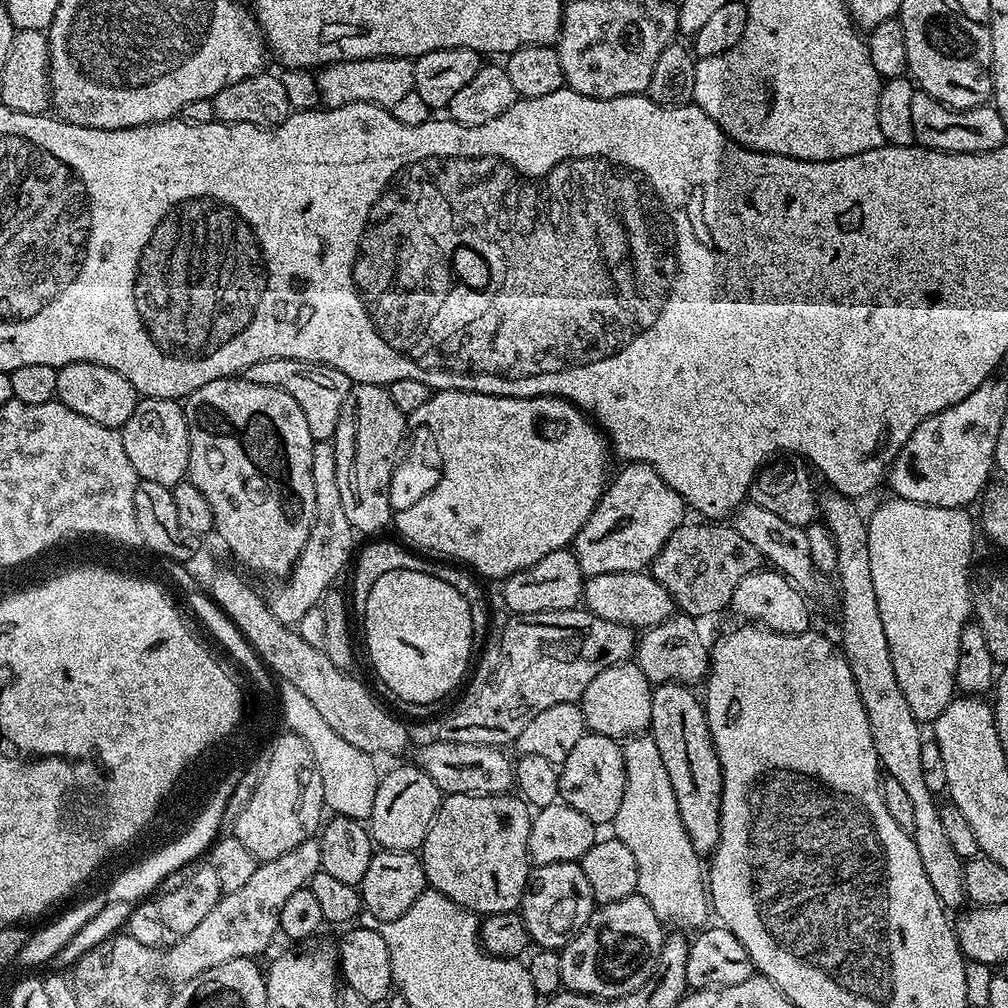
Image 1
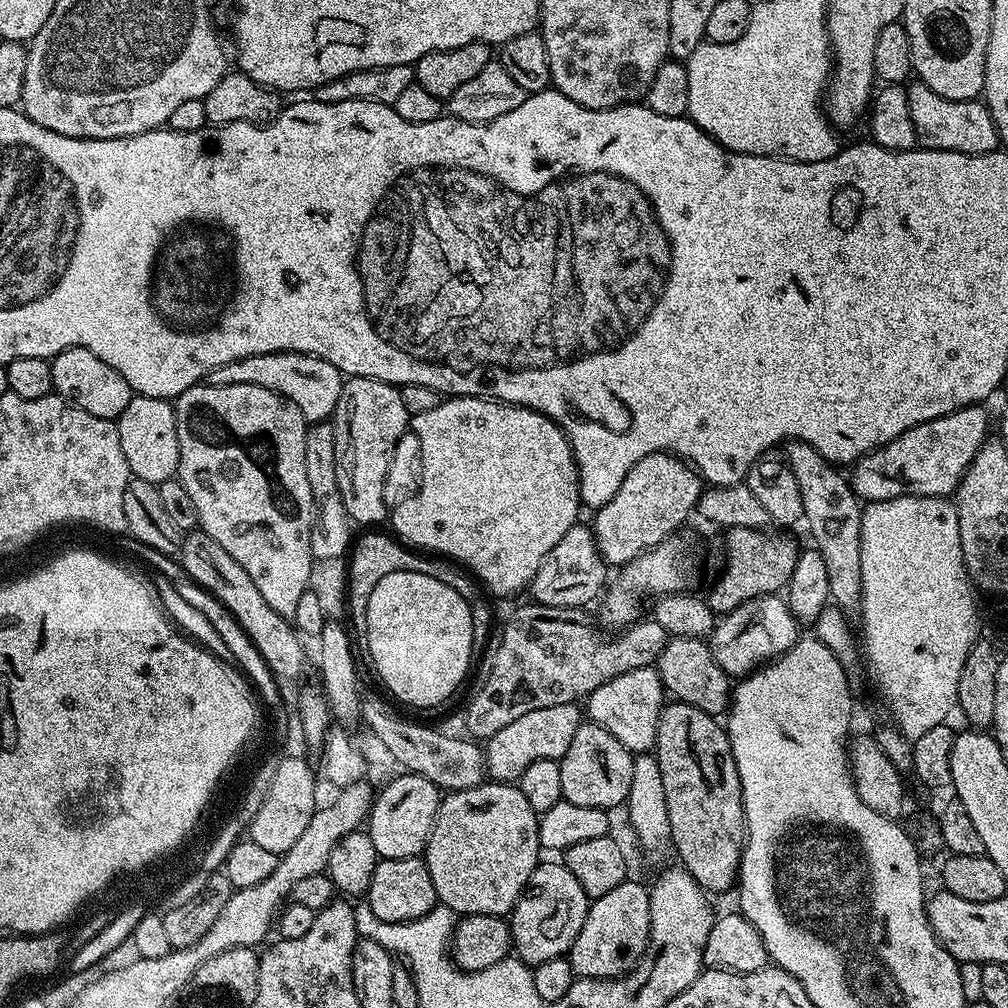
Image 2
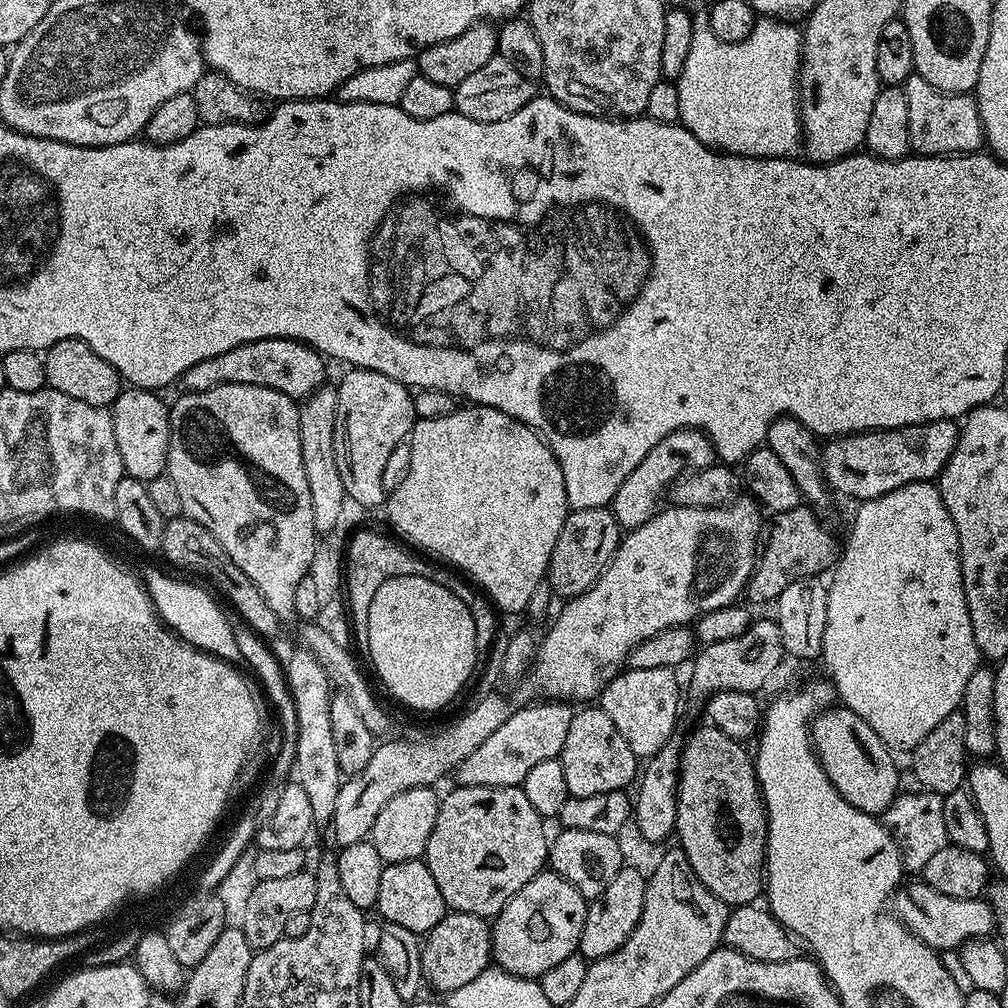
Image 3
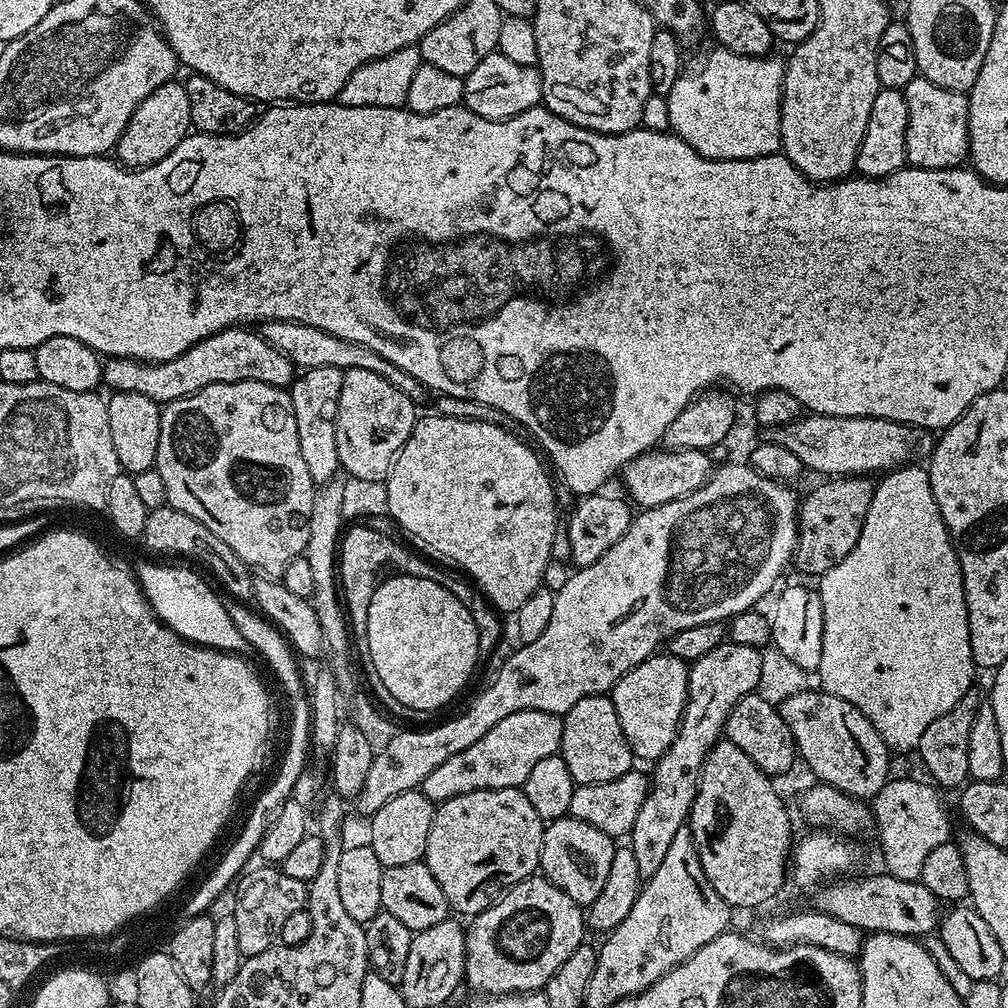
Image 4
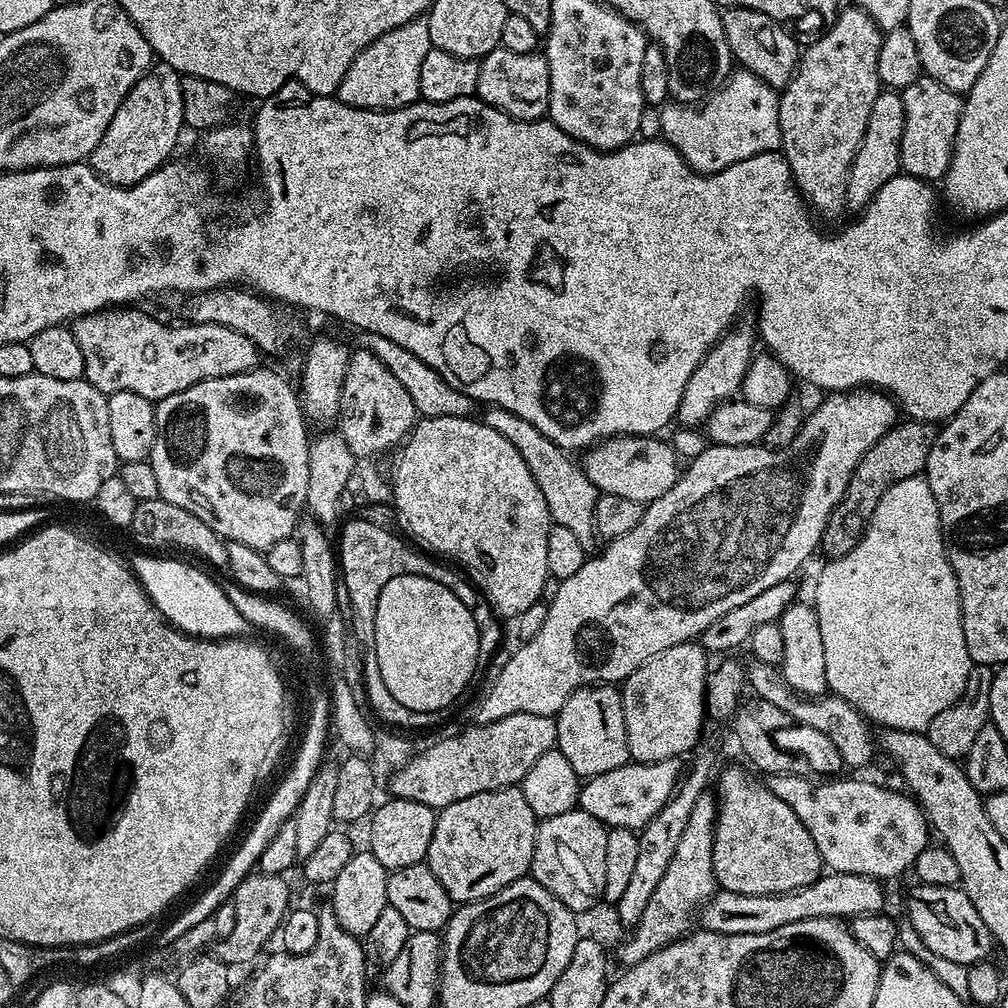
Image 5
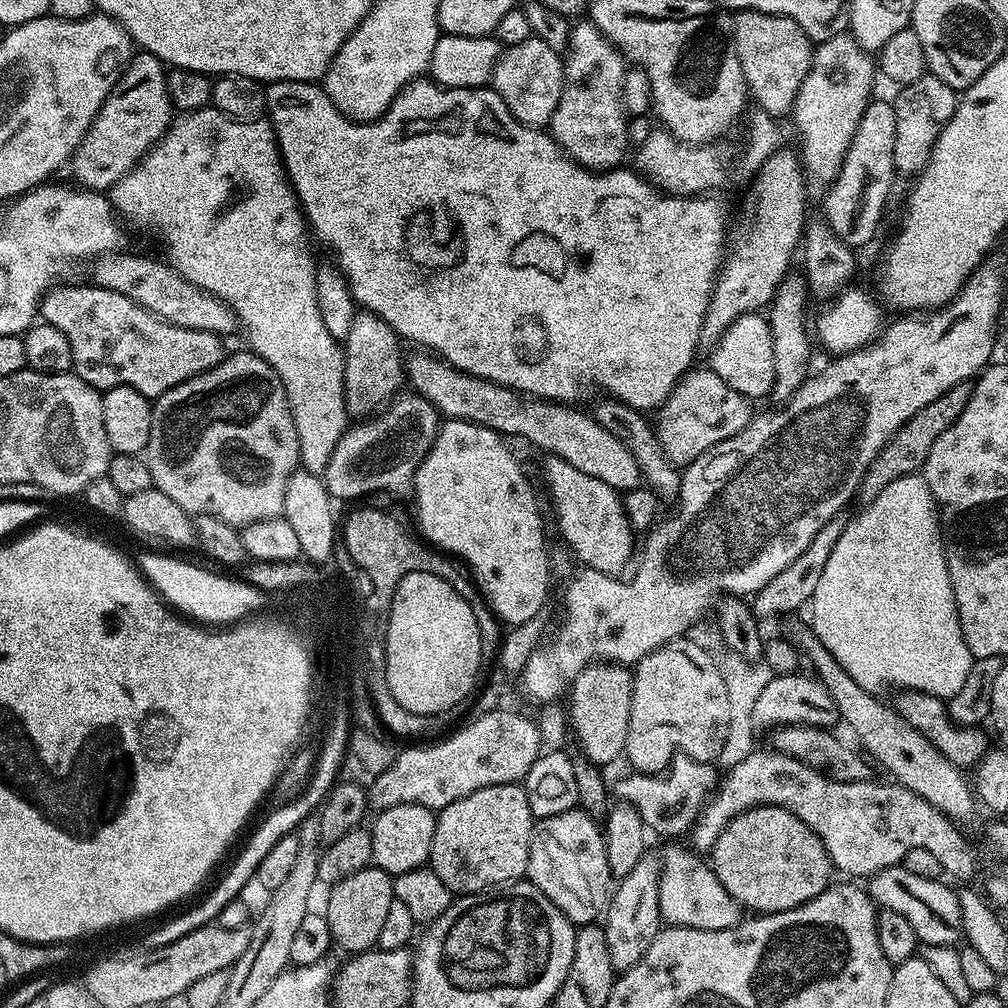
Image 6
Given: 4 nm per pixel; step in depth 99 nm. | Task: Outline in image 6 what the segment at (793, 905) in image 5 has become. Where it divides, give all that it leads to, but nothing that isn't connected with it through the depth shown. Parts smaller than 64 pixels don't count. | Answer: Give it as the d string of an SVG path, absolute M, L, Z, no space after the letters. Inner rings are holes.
M691 847L668 848L662 852L660 881L658 882L658 906L660 919L674 928L694 930L726 930L738 926L745 919L745 909L718 882L714 870L700 860Z

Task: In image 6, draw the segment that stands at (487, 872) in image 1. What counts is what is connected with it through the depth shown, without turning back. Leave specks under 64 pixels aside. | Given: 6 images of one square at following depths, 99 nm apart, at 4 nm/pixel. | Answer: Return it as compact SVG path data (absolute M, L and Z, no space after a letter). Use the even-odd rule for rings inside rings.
M519 783L474 790L474 794L466 794L466 798L458 798L458 802L450 802L450 806L439 809L428 864L453 894L480 894L497 886L507 886L527 873L533 823L530 802Z

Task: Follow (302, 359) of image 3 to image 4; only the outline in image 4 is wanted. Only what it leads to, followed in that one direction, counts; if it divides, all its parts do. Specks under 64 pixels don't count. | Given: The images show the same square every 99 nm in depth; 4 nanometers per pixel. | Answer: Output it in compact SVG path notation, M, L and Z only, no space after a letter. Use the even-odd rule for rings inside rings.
M237 326L235 328L224 328L218 334L210 338L198 341L194 346L190 346L188 352L182 353L178 358L167 360L165 364L150 364L133 360L131 358L112 358L104 364L103 383L109 384L112 392L133 392L134 394L146 394L146 398L155 400L157 404L163 406L172 400L180 400L184 396L194 394L211 384L221 384L222 382L266 382L275 388L287 389L294 379L294 365L286 354L274 350L270 342L260 335L259 331L248 326Z

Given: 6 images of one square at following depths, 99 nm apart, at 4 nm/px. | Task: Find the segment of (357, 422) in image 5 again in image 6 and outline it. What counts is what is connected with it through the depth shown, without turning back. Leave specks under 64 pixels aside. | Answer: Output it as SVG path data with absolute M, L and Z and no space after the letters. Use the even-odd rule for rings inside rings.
M357 311L350 334L342 341L344 350L344 405L352 418L371 418L401 391L405 383L401 337L373 312Z

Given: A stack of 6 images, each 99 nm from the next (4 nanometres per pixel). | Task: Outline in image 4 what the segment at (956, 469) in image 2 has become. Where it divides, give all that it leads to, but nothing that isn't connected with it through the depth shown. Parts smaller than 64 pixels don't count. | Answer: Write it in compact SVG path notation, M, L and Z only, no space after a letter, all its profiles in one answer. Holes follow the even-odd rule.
M808 414L771 429L770 440L771 443L790 450L807 471L809 468L812 472L821 472L821 477L824 478L872 478L877 474L887 474L931 457L934 447L934 436L929 429L914 428L911 424L873 416Z

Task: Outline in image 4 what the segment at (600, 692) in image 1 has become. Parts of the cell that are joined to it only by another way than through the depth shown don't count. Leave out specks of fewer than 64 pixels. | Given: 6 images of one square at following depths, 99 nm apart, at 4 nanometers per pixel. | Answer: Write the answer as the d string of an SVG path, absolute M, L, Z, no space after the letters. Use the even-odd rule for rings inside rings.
M657 654L646 658L634 670L630 670L611 690L614 710L618 710L618 722L622 722L622 734L626 734L637 761L659 760L661 754L674 742L680 729L684 704L688 700L689 665L676 656Z

